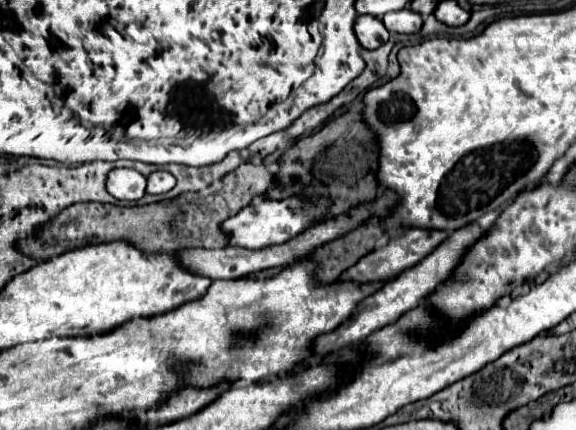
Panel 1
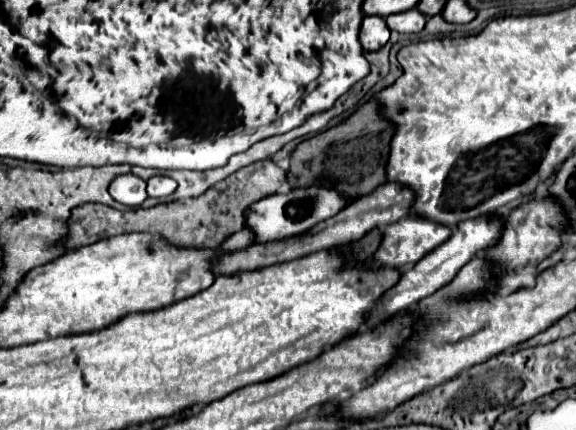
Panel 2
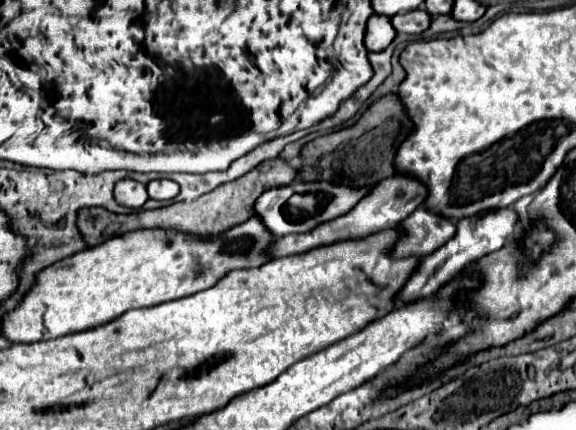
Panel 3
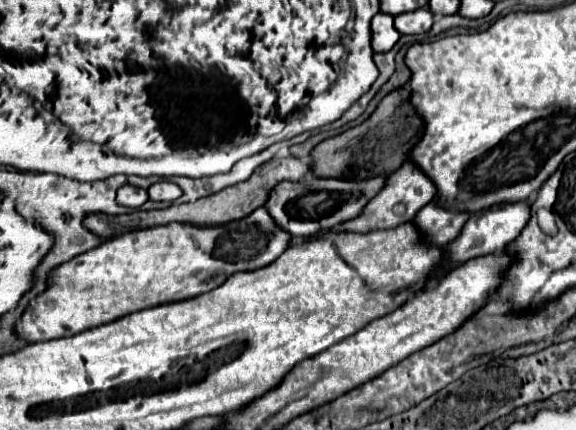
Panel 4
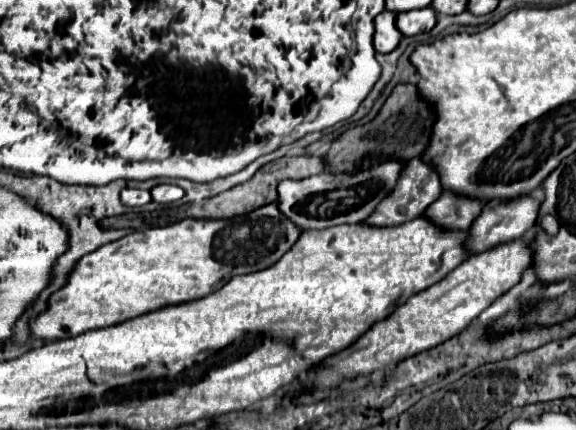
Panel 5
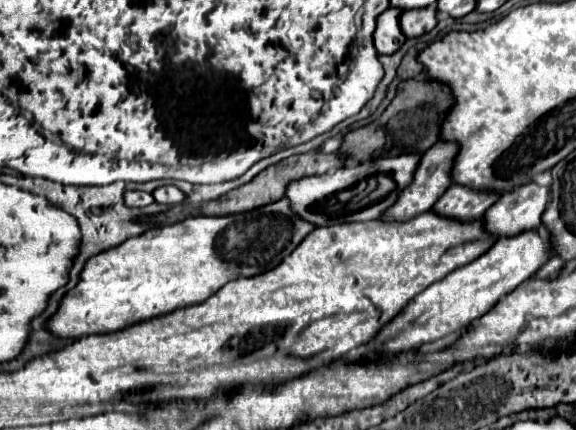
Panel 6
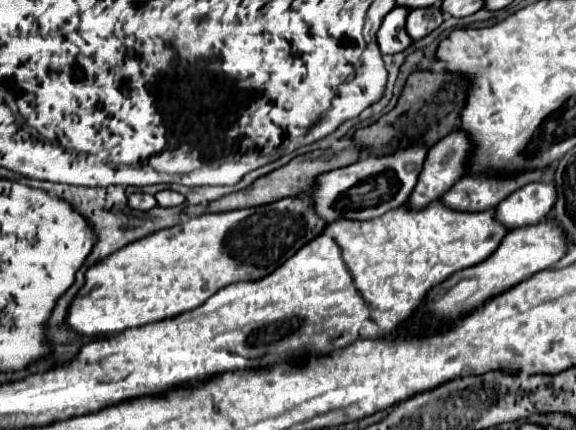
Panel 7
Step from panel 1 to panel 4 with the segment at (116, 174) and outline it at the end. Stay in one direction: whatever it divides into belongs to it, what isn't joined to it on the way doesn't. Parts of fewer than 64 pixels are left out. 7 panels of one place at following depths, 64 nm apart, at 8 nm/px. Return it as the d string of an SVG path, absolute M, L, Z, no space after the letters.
M124 184L118 190L118 204L128 206L128 208L140 208L148 200L148 192L130 184Z

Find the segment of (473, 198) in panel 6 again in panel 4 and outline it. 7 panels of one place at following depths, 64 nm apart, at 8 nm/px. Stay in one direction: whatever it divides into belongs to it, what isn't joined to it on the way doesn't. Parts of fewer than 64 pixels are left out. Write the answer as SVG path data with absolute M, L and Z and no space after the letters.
M434 200L418 212L414 224L432 244L448 244L462 232L468 218L470 214L464 216L464 212L448 212Z

